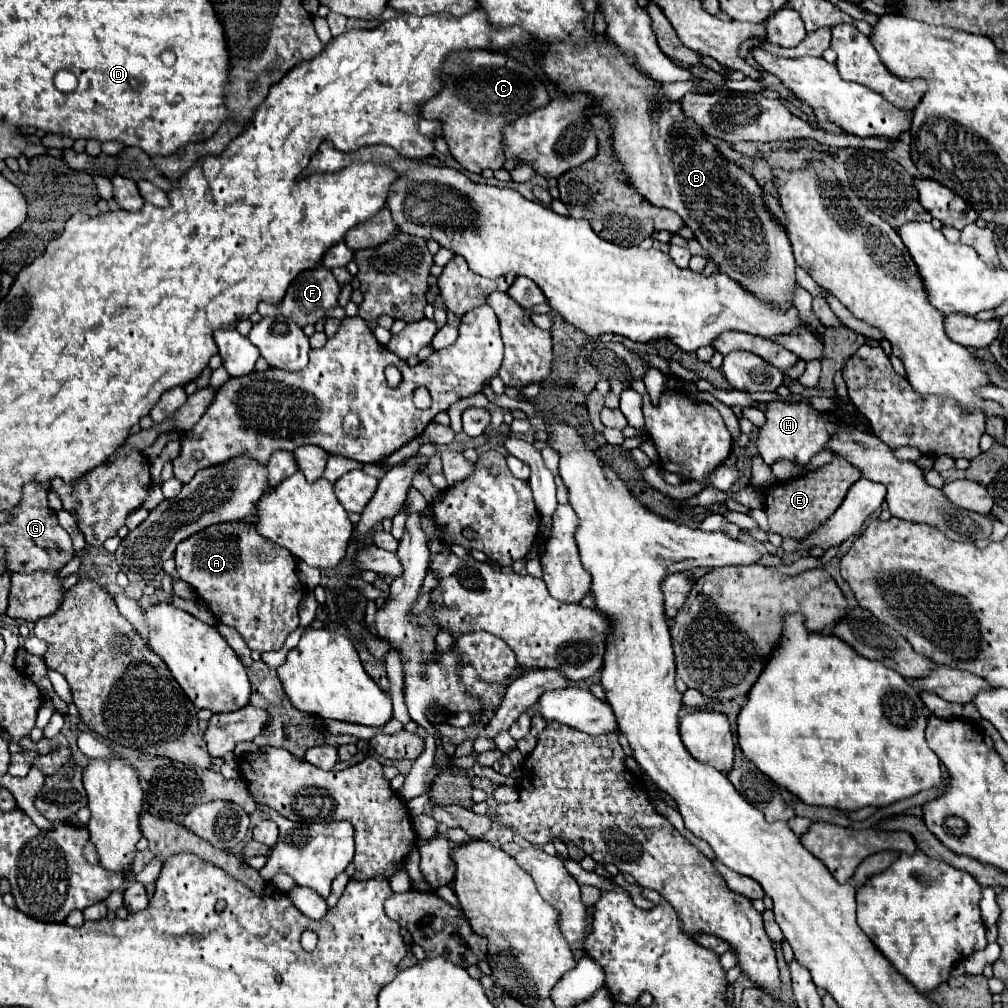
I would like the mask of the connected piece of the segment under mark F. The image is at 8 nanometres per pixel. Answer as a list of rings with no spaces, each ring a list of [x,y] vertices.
[[[318,265],[318,267],[314,267],[314,269],[302,271],[302,273],[292,281],[292,285],[288,287],[284,299],[282,299],[278,305],[260,303],[260,305],[258,305],[258,313],[260,313],[262,317],[266,317],[266,315],[284,315],[284,317],[290,317],[292,321],[296,321],[296,325],[306,327],[306,325],[314,325],[318,319],[326,317],[326,311],[338,305],[338,295],[340,295],[340,285],[338,285],[338,281],[334,279],[332,271],[330,271],[328,267],[324,267],[324,265]]]

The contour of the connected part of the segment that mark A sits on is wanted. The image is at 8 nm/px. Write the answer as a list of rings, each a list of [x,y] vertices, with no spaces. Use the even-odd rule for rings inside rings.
[[[242,521],[212,525],[182,541],[174,557],[180,579],[190,583],[198,597],[212,609],[214,617],[234,627],[252,651],[278,651],[286,637],[298,627],[298,603],[304,597],[304,587],[296,575],[296,559],[288,549],[278,547],[276,543],[258,535],[252,525]]]

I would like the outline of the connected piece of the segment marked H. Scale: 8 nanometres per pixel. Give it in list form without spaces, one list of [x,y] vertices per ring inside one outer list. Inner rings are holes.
[[[774,399],[766,403],[766,423],[758,429],[756,435],[756,449],[766,465],[772,465],[776,459],[790,459],[800,465],[806,465],[816,453],[820,453],[830,439],[826,431],[826,423],[822,415],[808,405],[806,399],[802,401],[786,401]]]

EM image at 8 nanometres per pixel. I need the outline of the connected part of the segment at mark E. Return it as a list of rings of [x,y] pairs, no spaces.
[[[834,459],[820,469],[808,471],[806,475],[772,483],[764,489],[764,511],[768,515],[772,531],[792,539],[804,539],[806,535],[814,533],[838,509],[850,485],[856,483],[860,477],[860,471],[848,465],[848,461]]]

